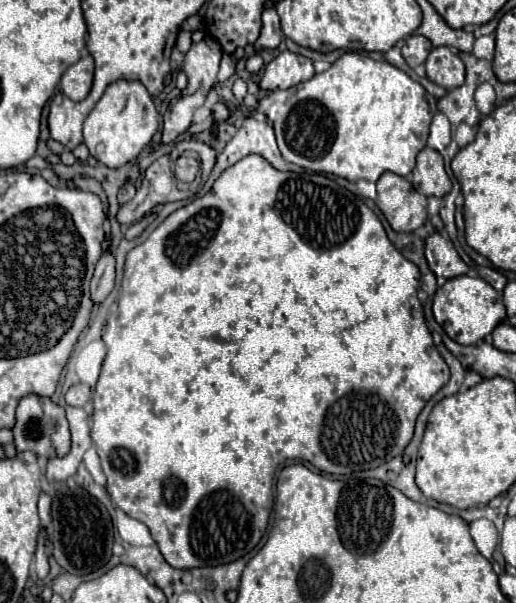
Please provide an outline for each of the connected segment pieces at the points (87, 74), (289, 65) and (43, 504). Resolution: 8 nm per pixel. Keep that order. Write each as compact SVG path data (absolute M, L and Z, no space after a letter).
M85 55L63 73L61 91L73 101L81 101L87 97L91 83L93 83L93 57Z
M283 51L271 63L267 63L265 75L261 79L261 89L267 91L289 89L303 81L309 81L313 75L315 75L315 67L309 57Z
M41 493L37 507L39 517L41 517L41 527L47 527L49 525L49 509L51 509L51 495Z

